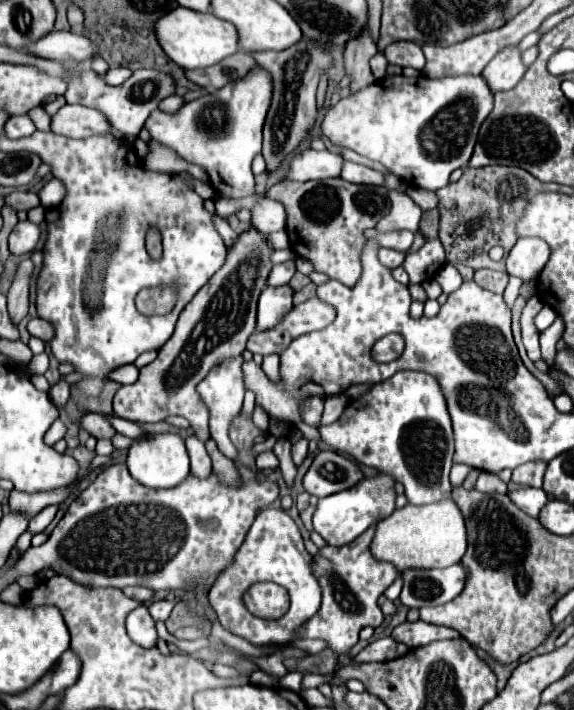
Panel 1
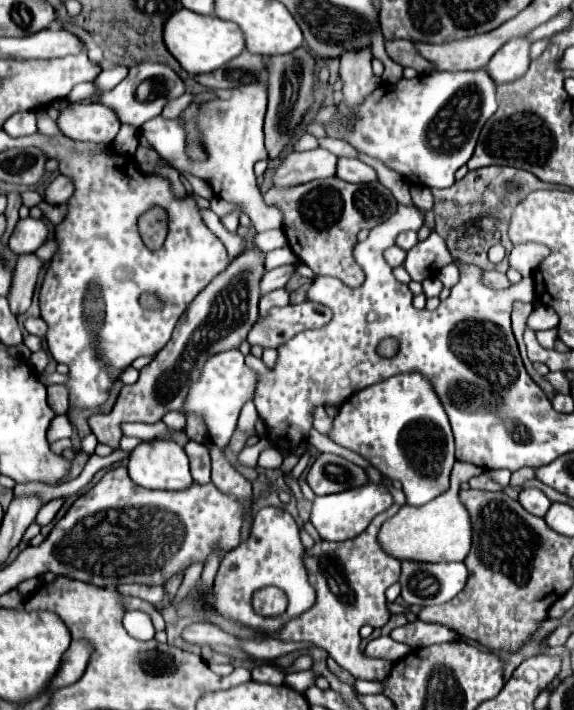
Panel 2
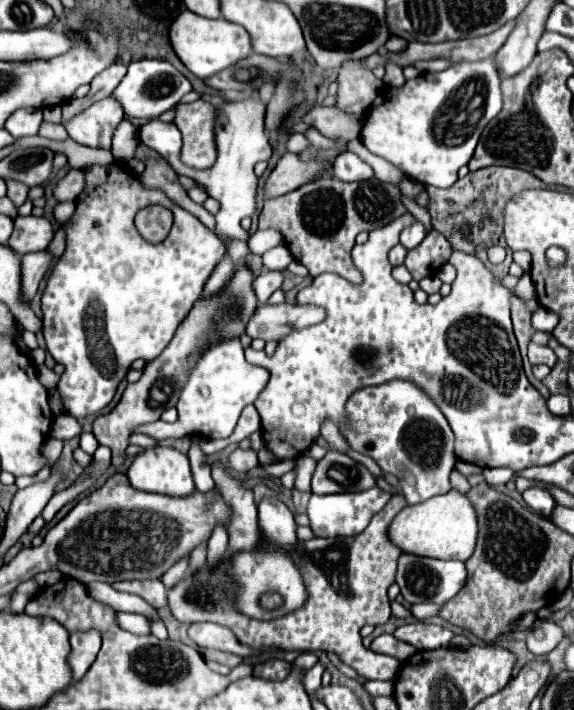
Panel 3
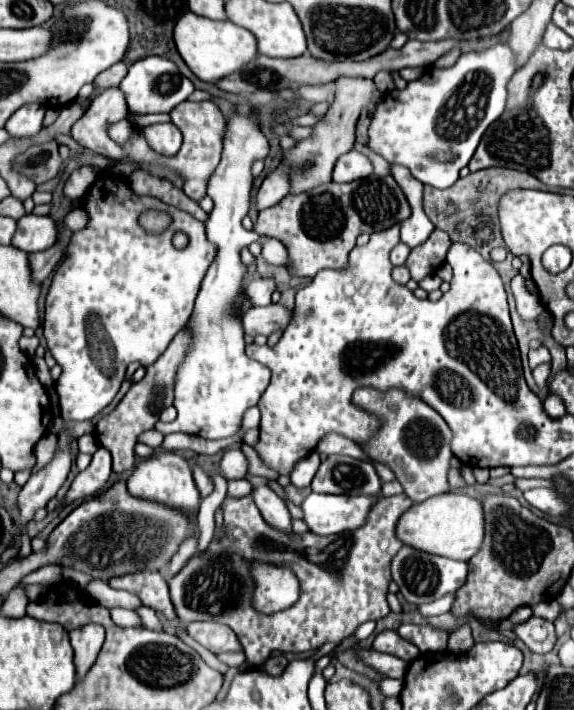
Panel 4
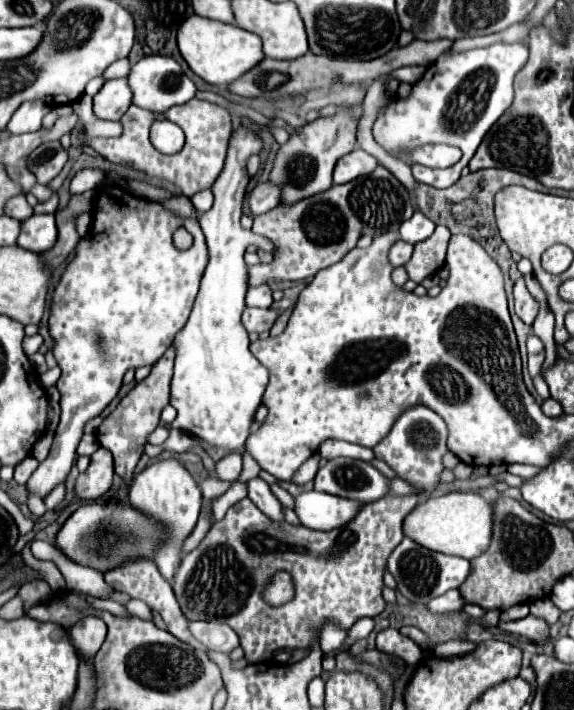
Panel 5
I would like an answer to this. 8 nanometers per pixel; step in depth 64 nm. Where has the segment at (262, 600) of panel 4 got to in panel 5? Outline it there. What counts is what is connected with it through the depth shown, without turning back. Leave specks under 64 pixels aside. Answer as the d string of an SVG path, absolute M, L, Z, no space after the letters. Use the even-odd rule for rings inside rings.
M276 572L264 590L264 602L270 606L280 606L286 604L286 600L292 600L292 596L294 596L292 576L286 572Z

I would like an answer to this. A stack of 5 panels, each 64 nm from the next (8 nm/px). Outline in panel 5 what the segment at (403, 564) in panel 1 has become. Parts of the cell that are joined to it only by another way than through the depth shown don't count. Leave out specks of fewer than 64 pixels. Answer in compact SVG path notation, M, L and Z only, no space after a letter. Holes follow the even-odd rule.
M448 492L440 496L430 496L420 502L404 518L404 536L416 540L416 544L450 556L460 556L472 560L484 552L490 544L492 534L492 506L474 492Z

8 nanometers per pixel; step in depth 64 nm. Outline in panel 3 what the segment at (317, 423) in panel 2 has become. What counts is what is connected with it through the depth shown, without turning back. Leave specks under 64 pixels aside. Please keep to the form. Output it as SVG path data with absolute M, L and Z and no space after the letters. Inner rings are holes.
M324 420L324 424L320 426L320 434L322 434L330 444L334 444L340 452L348 450L348 444L346 444L344 438L340 436L340 432L338 432L338 428L332 424L332 420Z

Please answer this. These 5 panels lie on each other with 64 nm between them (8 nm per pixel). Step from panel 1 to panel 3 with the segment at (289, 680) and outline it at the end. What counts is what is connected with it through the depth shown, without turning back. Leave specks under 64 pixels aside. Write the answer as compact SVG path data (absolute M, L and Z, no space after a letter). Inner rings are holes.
M316 664L314 668L306 670L302 674L302 686L308 694L312 694L316 688L320 688L320 678L322 678L322 672L324 672L324 666L322 664Z

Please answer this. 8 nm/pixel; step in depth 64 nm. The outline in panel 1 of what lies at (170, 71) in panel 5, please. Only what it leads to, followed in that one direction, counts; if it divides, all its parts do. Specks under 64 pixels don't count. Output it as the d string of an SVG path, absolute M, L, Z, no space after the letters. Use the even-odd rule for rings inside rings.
M84 70L80 72L80 76L72 76L72 80L68 80L68 88L66 88L66 102L68 104L82 104L88 108L96 108L100 112L104 112L104 118L108 120L110 128L122 136L138 136L138 132L142 130L148 114L152 110L158 108L158 102L164 100L166 96L174 94L174 80L158 70L136 70L122 86L108 86L94 70Z

